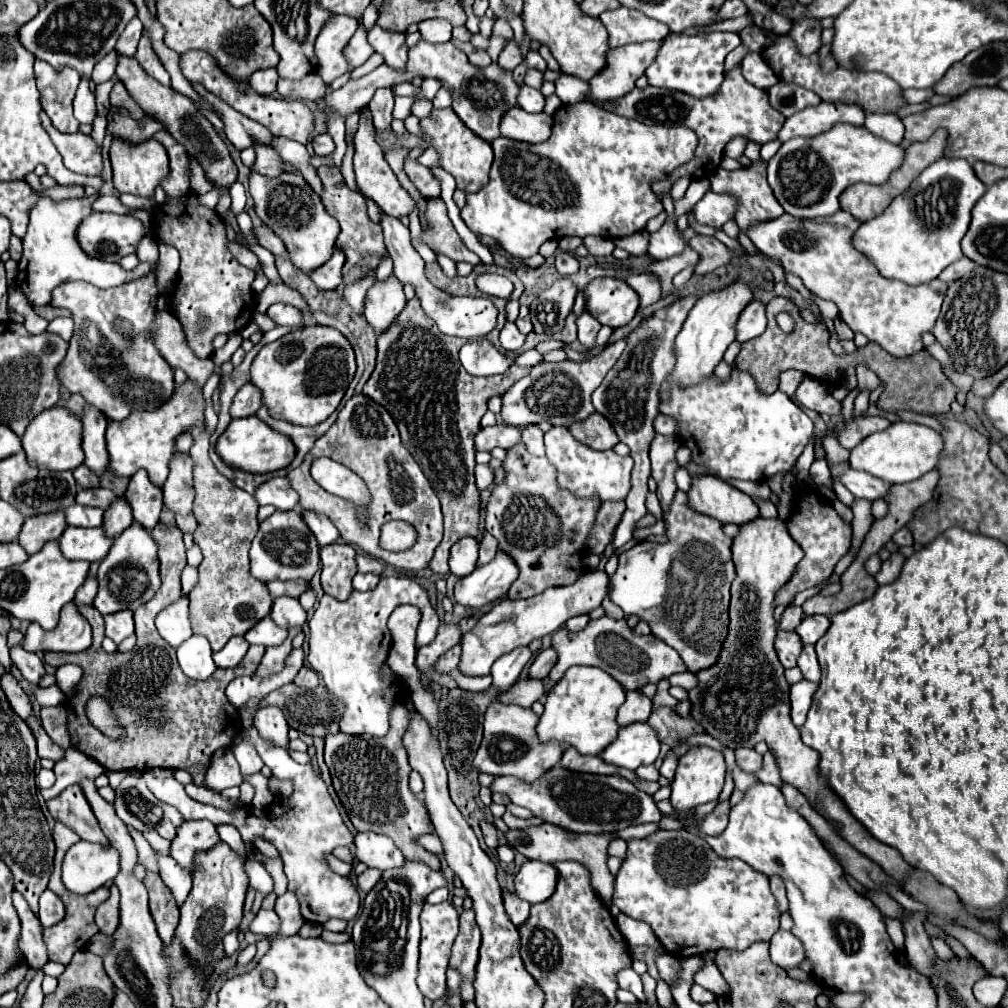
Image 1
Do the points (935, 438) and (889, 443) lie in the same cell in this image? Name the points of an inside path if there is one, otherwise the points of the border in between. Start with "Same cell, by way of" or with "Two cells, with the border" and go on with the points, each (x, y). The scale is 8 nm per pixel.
Same cell, by way of (909, 451)

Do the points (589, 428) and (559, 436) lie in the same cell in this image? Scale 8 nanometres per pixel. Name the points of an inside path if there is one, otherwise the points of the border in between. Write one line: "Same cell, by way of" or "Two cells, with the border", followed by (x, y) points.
Two cells, with the border (568, 427), (570, 433), (574, 436), (574, 439), (582, 443), (583, 445), (590, 447), (592, 450), (613, 450)

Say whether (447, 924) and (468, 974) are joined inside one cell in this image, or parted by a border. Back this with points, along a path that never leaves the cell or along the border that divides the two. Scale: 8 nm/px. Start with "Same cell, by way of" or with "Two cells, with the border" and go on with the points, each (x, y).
Two cells, with the border (450, 967), (449, 961), (451, 958), (451, 951), (460, 929), (460, 911)

